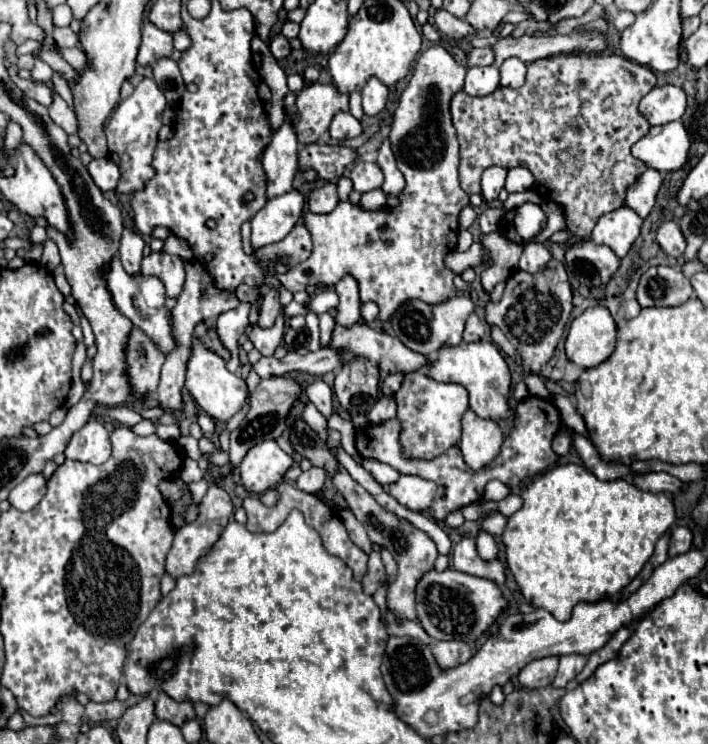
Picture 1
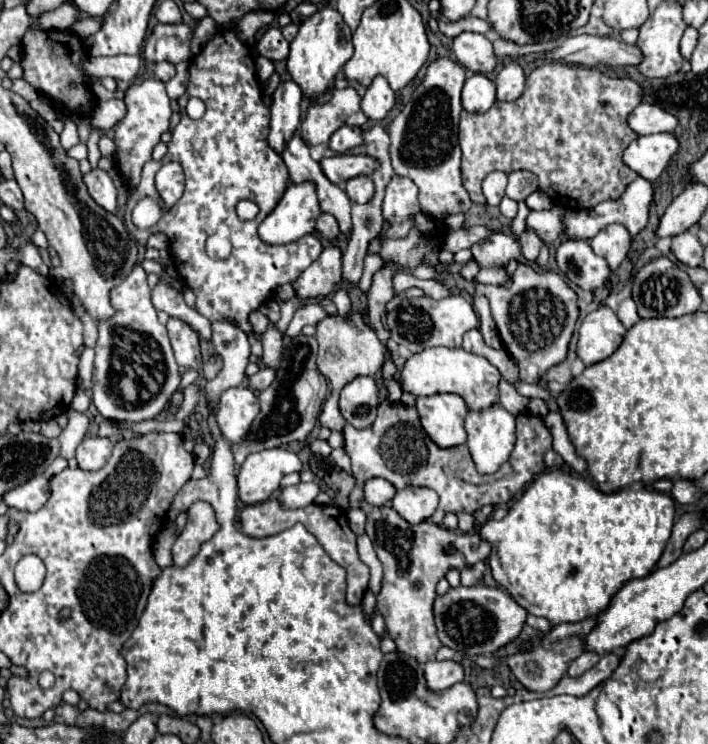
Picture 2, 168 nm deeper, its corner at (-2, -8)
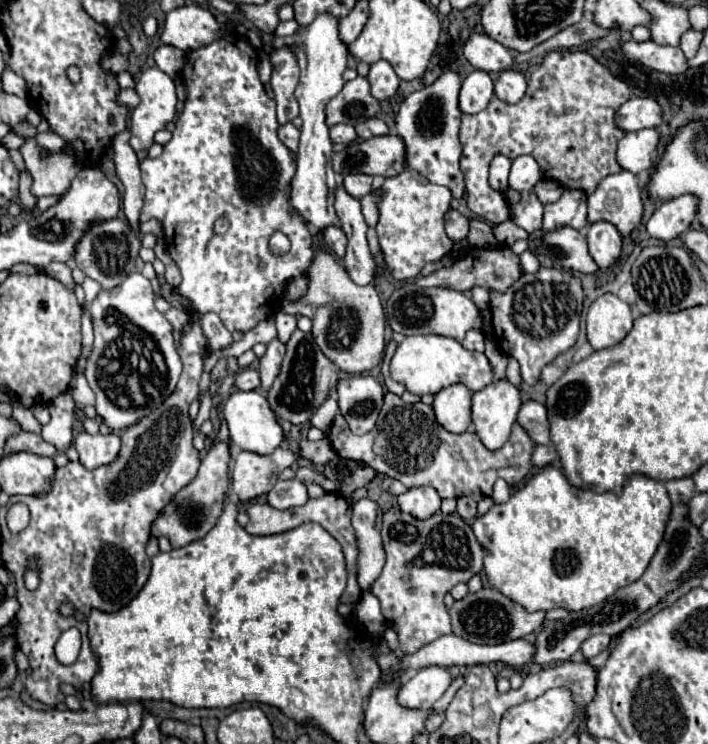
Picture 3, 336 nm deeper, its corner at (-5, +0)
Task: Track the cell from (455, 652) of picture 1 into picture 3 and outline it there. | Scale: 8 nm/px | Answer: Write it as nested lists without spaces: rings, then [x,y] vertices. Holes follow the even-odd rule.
[[[430,666],[418,670],[398,690],[398,704],[410,710],[428,710],[450,686],[452,676],[446,668]]]

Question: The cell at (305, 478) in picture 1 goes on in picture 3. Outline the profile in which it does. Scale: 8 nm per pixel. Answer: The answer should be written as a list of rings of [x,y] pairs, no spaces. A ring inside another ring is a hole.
[[[278,480],[274,484],[274,488],[268,492],[266,502],[278,510],[286,510],[286,508],[294,508],[294,506],[304,506],[304,502],[308,502],[306,496],[306,486],[298,480]]]

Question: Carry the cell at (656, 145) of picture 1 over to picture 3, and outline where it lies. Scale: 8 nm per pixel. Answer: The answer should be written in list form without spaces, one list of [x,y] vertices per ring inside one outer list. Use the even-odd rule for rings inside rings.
[[[638,130],[624,134],[616,150],[618,164],[632,174],[648,170],[652,166],[652,152],[656,150],[658,140],[660,134],[656,130]]]

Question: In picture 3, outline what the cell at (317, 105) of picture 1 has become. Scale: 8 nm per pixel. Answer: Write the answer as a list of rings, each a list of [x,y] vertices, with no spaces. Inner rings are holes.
[[[358,76],[344,84],[340,94],[326,106],[326,124],[360,124],[380,112],[380,102],[370,94],[370,84]]]

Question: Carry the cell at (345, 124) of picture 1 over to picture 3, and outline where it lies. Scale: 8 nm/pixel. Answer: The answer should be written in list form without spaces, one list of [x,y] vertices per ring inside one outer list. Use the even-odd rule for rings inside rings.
[[[336,124],[336,126],[330,128],[330,138],[332,138],[332,142],[348,144],[348,142],[356,140],[356,130],[348,124]]]

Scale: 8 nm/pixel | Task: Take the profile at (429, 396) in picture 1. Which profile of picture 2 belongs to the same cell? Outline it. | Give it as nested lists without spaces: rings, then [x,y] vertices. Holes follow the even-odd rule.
[[[459,394],[417,396],[415,410],[423,430],[439,448],[465,444],[467,434],[463,428],[463,418],[469,408]]]

